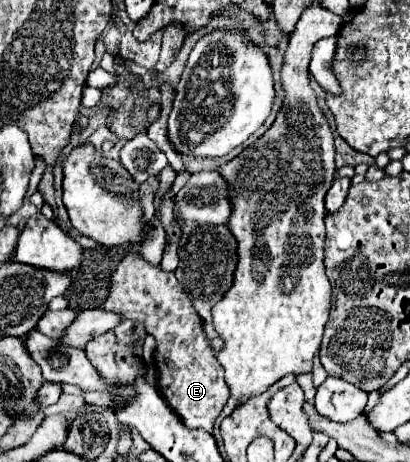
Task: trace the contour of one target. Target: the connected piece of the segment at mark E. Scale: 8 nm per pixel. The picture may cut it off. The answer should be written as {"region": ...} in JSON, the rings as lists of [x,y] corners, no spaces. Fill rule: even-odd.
{"region":[[[139,244],[127,246],[127,254],[111,276],[111,290],[103,308],[145,324],[147,332],[157,340],[155,368],[159,392],[187,428],[203,428],[211,432],[229,398],[229,386],[225,384],[223,368],[205,338],[203,324],[193,308],[193,302],[183,292],[183,286],[177,282],[175,274],[163,272],[161,266],[151,266],[145,262],[137,254],[137,248]]]}

